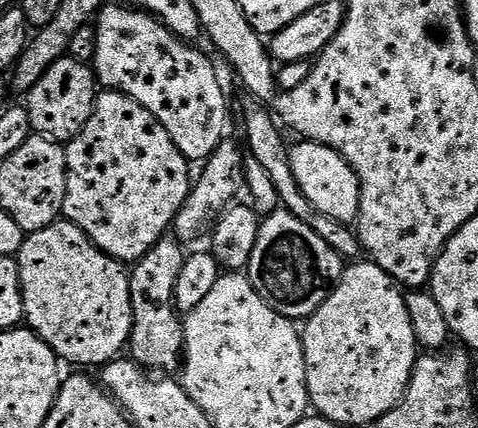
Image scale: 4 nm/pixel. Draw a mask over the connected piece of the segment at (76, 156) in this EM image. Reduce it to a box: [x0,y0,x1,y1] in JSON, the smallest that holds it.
[62,89,193,260]

